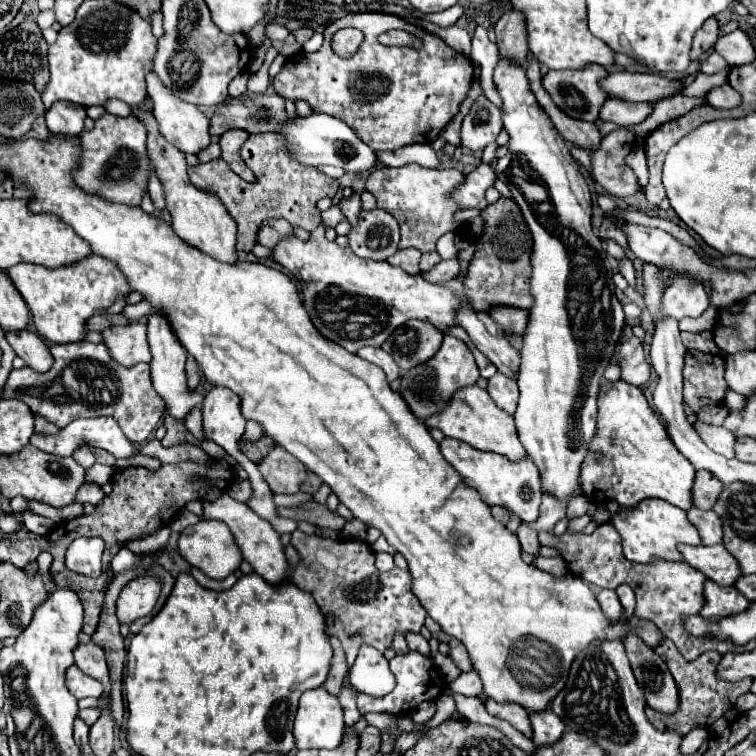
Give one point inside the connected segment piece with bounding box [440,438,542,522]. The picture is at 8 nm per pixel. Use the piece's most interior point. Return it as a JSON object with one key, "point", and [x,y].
{"point":[515,486]}

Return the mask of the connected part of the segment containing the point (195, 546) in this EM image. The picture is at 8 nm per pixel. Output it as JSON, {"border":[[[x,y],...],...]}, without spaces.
{"border":[[[200,520],[198,524],[186,528],[184,534],[180,534],[178,550],[188,560],[188,564],[200,568],[206,576],[216,578],[216,580],[224,580],[242,562],[242,556],[240,556],[240,552],[236,552],[234,544],[236,542],[232,540],[232,532],[228,532],[224,522],[218,522],[218,520]]]}

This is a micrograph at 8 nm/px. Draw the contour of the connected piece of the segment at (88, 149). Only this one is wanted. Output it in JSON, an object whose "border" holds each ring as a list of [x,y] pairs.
{"border":[[[104,114],[100,120],[96,120],[96,126],[90,132],[82,132],[80,142],[84,146],[82,152],[82,162],[80,162],[80,170],[74,172],[74,180],[80,182],[80,186],[86,192],[96,192],[100,196],[104,196],[106,200],[118,200],[120,204],[140,204],[144,188],[148,184],[148,172],[152,170],[148,156],[146,156],[146,126],[142,124],[140,118],[136,116],[114,116],[114,114]]]}

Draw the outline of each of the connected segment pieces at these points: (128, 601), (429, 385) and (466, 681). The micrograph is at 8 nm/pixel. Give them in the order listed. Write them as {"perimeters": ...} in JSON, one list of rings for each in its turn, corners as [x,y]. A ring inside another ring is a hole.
{"perimeters":[[[[146,574],[144,578],[134,578],[128,582],[116,604],[116,618],[120,624],[132,624],[138,618],[144,618],[152,612],[160,594],[160,584],[154,576]]],[[[446,334],[440,350],[428,362],[424,362],[420,368],[412,368],[402,374],[400,394],[408,402],[410,410],[418,418],[424,418],[424,416],[440,412],[440,408],[444,408],[444,404],[448,404],[448,400],[452,398],[452,392],[456,392],[456,388],[476,384],[478,378],[480,378],[480,374],[478,374],[478,366],[474,362],[472,350],[462,340]]],[[[476,670],[470,672],[462,672],[452,684],[450,690],[454,694],[464,694],[464,696],[478,696],[482,692],[482,680],[478,676]]]]}

